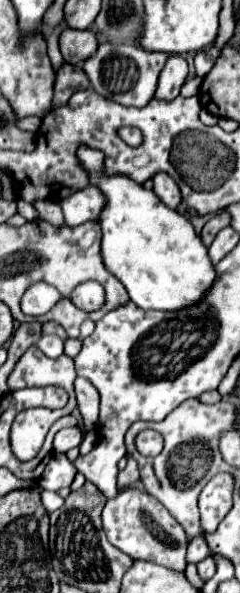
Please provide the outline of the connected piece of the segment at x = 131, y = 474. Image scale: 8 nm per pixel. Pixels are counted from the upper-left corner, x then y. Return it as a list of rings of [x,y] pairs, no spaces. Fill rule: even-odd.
[[[128,456],[128,466],[118,474],[118,480],[126,480],[126,488],[128,488],[128,486],[136,484],[138,478],[140,478],[140,474],[138,474],[138,464],[136,464],[136,460],[134,460],[132,456]]]

